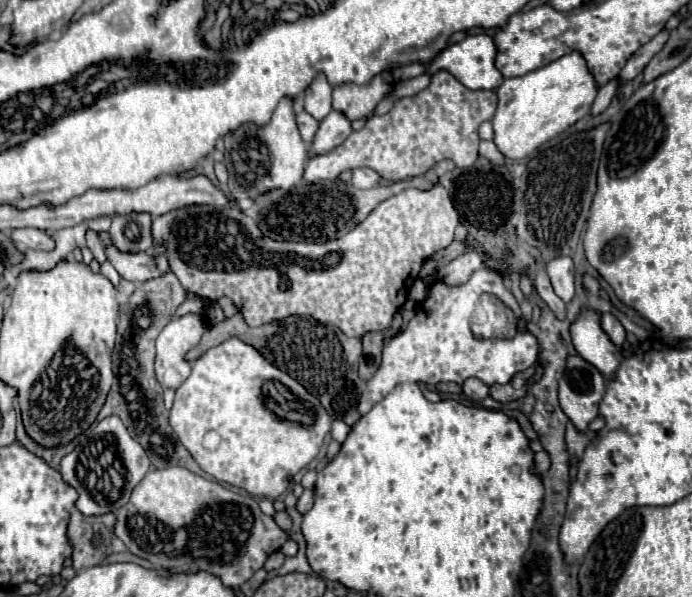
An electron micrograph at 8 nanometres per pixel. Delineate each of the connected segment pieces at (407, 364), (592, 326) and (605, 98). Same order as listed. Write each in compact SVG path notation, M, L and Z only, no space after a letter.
M485 267L473 273L471 279L461 287L447 287L443 281L429 285L427 299L417 305L417 313L409 321L409 325L389 343L385 343L383 363L379 371L373 375L373 379L367 383L365 393L361 395L359 413L361 415L369 413L371 407L377 405L381 399L385 399L385 395L389 395L389 391L399 383L437 385L441 381L463 383L469 377L477 377L491 387L495 383L509 383L515 373L521 373L536 363L539 343L529 331L527 333L517 331L513 339L473 337L471 319L483 293L497 295L507 307L515 311L517 317L521 317L521 309L515 297L505 287L503 279L495 271L489 271Z
M585 307L571 323L571 339L577 353L595 365L605 377L613 377L623 355L621 349L601 329L599 313Z
M613 79L613 81L607 83L607 85L603 85L603 87L599 89L599 95L597 95L595 103L593 103L591 115L599 115L599 113L603 113L603 111L609 107L611 97L615 95L615 91L617 91L617 79Z

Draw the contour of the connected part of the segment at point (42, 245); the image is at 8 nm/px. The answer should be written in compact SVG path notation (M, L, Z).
M13 229L9 233L9 239L17 243L17 247L27 247L27 249L41 249L41 251L51 251L53 249L53 239L41 231L41 229Z

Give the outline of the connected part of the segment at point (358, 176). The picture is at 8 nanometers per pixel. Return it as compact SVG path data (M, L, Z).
M365 167L365 169L353 169L353 179L351 183L357 187L357 189L371 189L371 187L377 187L381 181L381 177L377 175L377 171Z

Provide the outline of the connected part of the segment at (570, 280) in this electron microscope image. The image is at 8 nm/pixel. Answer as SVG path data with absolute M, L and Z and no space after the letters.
M557 257L551 259L547 265L547 273L551 277L551 285L555 289L555 293L567 303L573 299L575 295L575 265L571 261L571 257Z

